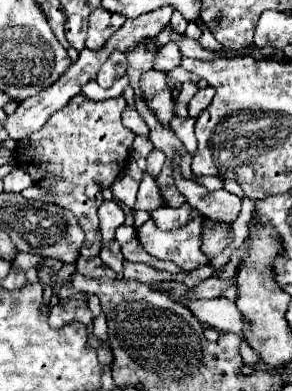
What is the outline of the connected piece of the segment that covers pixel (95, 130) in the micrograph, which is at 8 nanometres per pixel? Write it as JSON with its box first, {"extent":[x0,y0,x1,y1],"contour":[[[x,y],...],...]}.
{"extent":[16,93,134,257],"contour":[[[80,93],[56,111],[40,131],[22,139],[16,149],[18,165],[32,175],[38,187],[52,191],[44,201],[72,211],[78,219],[85,233],[84,249],[80,249],[82,257],[96,257],[100,253],[102,236],[96,215],[104,201],[100,187],[110,187],[116,181],[122,173],[120,163],[128,159],[132,149],[134,135],[122,125],[122,111],[124,97],[92,101]]]}

